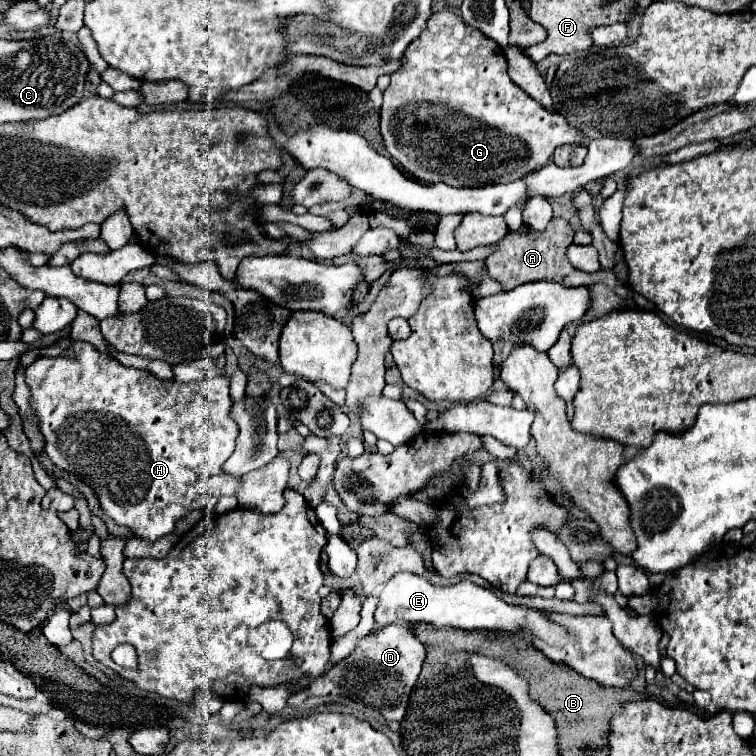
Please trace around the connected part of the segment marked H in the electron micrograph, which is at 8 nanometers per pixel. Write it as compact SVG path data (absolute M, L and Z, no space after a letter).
M73 340L71 346L61 352L59 356L49 356L49 358L39 358L33 364L27 366L25 370L25 384L31 390L31 410L37 418L37 430L45 440L43 446L43 454L61 470L61 472L69 472L73 476L77 476L79 480L85 480L87 486L93 488L95 496L101 498L101 510L105 516L109 516L113 522L127 526L129 530L133 530L139 538L155 542L157 538L171 534L175 530L175 522L185 518L187 512L191 510L207 510L213 508L213 504L217 502L219 496L237 496L239 486L241 486L241 478L223 472L223 464L225 460L231 456L235 440L237 440L237 424L231 418L231 400L229 400L229 380L225 376L197 384L197 386L189 386L189 384L181 384L177 380L163 380L157 378L151 370L139 370L139 368L127 368L123 366L119 360L101 354L93 344L89 342L79 342Z

